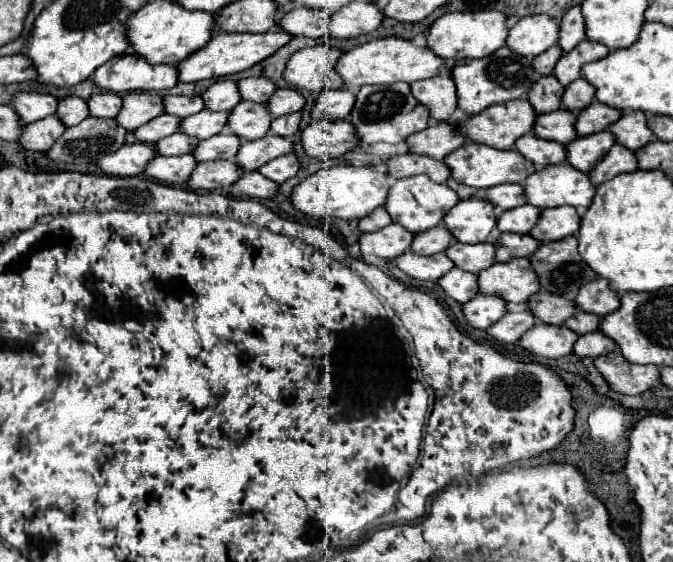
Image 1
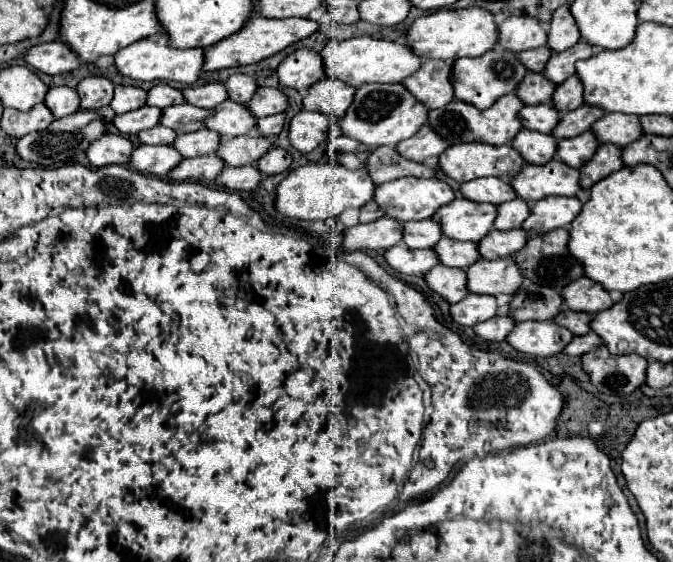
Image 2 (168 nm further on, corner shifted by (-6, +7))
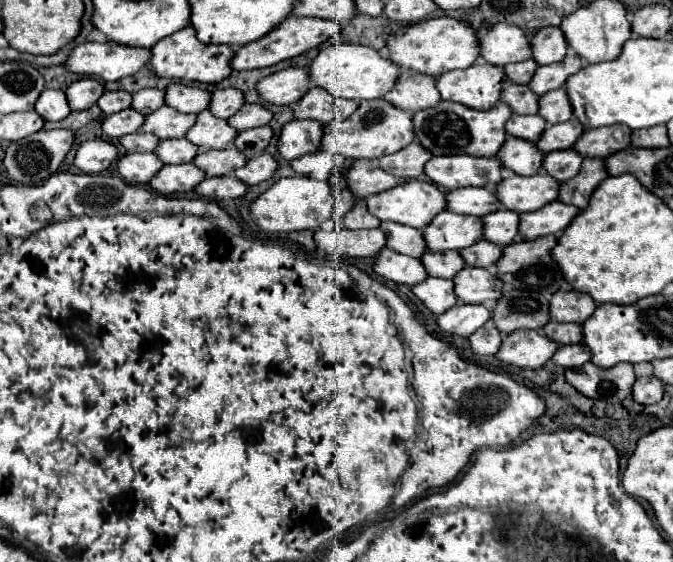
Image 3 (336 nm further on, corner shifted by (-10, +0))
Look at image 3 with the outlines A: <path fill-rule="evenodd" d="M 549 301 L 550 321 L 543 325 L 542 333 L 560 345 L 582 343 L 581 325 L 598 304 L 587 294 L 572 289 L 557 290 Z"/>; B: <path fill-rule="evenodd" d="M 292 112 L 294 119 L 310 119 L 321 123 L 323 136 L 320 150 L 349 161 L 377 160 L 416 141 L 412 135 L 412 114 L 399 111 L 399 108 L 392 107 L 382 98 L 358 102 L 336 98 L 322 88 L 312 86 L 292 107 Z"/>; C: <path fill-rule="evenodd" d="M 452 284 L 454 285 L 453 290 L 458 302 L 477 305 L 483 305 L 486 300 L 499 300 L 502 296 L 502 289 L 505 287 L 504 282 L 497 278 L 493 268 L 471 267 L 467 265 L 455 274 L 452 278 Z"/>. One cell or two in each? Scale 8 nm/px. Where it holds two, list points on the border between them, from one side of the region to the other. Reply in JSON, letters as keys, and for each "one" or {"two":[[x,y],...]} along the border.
{"A":{"two":[[550,321],[575,322],[580,325]]},"B":{"two":[[359,102],[348,117],[332,119],[323,125]]},"C":"one"}

